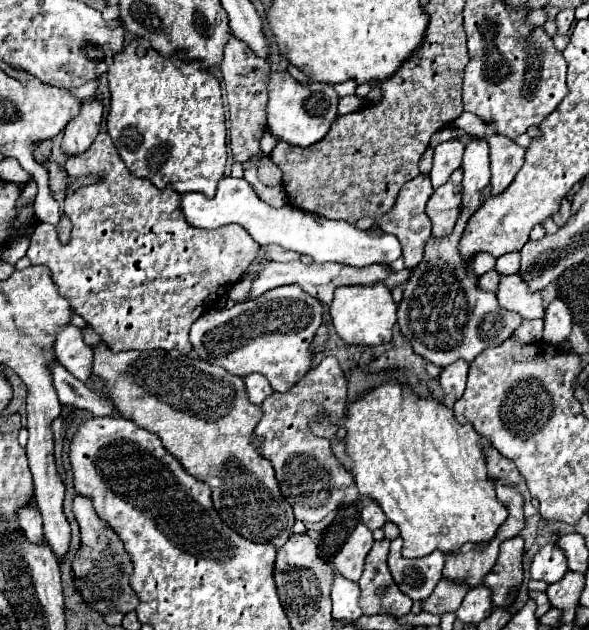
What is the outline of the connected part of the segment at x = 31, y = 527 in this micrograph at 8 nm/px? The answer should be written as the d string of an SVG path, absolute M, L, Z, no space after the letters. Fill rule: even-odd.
M36 503L22 505L22 509L18 511L18 529L22 529L26 539L30 539L34 545L42 545L44 543L42 515L40 515Z

